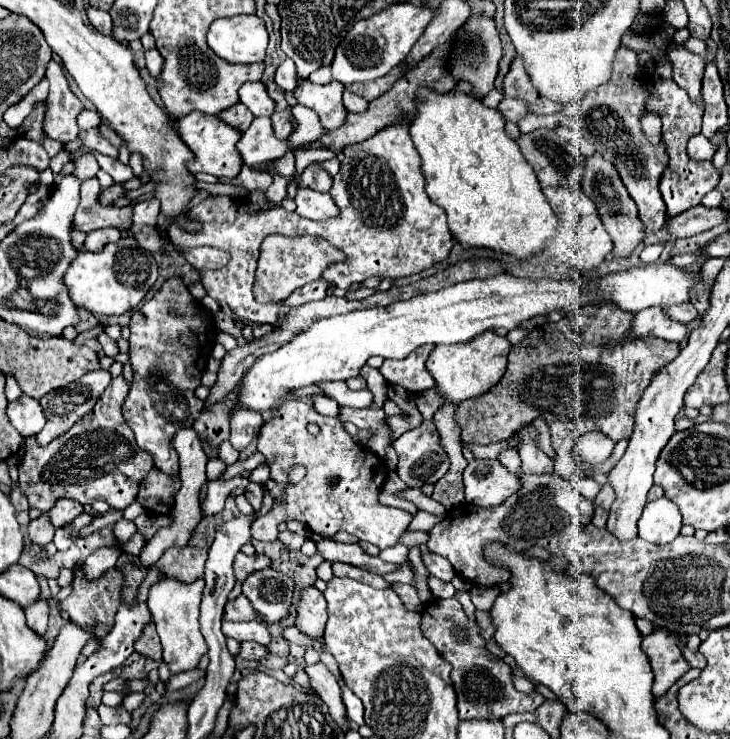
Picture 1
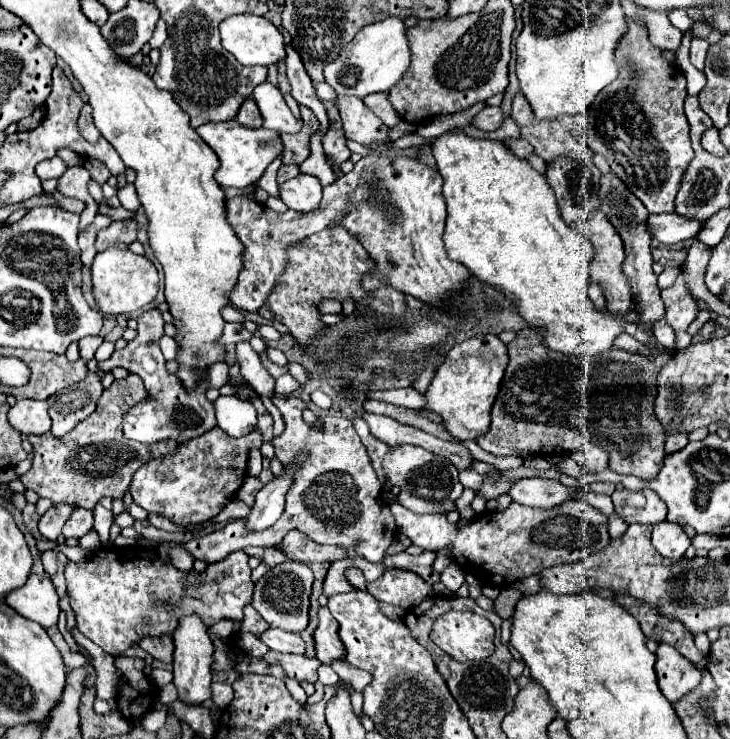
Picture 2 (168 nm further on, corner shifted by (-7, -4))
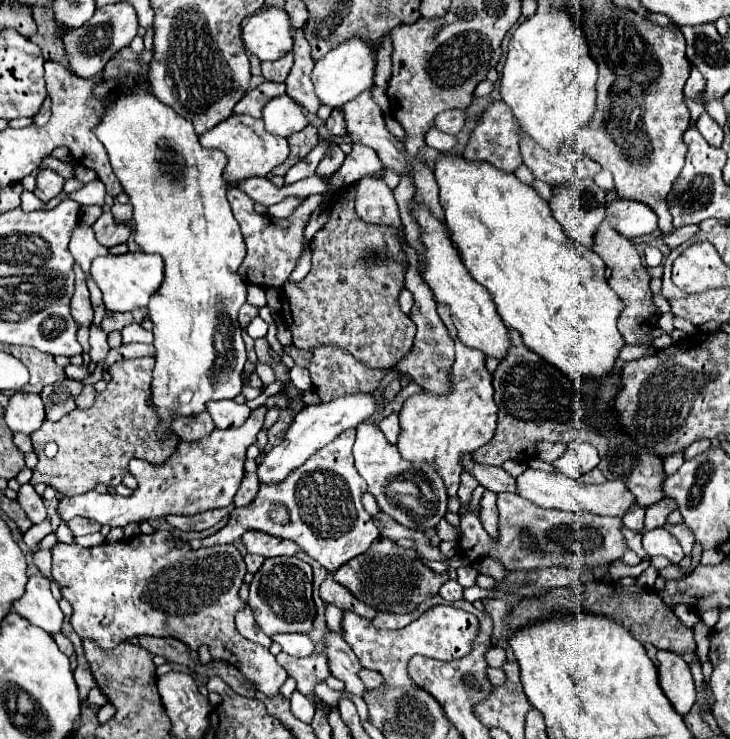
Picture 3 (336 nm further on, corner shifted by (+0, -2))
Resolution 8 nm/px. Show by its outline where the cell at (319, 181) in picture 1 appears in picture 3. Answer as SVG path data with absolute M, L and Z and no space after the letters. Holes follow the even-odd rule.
M337 108L337 110L331 112L331 116L325 122L325 128L327 128L327 132L329 132L331 138L345 136L345 116L343 116L341 108Z

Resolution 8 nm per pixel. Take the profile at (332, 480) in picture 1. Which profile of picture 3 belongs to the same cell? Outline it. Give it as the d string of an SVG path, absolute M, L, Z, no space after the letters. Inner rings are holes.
M349 428L339 434L325 448L317 450L303 466L293 470L285 482L265 484L259 488L255 500L245 508L235 508L229 514L229 522L217 534L203 540L205 546L215 544L233 544L241 538L245 530L261 530L265 534L293 540L305 554L325 566L329 572L335 572L339 566L351 558L363 554L371 542L379 536L377 526L371 516L361 506L361 496L367 490L365 480L353 466L353 442L355 428ZM273 504L285 504L291 512L291 524L281 526L267 518Z

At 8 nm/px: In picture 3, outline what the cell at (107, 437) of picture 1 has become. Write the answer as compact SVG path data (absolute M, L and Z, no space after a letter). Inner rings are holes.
M153 356L115 362L113 366L109 366L111 382L101 394L97 394L95 404L89 410L73 410L57 422L45 420L43 426L31 434L35 452L39 456L39 462L33 468L31 484L35 486L43 482L57 488L65 496L77 496L93 490L97 484L121 484L131 458L163 464L173 454L177 438L171 438L165 444L157 442L157 416L149 406L153 366ZM51 440L57 442L59 452L55 458L45 458L43 446Z

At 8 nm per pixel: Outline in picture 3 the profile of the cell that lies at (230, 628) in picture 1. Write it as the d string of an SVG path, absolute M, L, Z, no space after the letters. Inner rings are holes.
M275 634L273 640L279 642L283 646L283 652L291 656L309 656L315 648L307 634Z

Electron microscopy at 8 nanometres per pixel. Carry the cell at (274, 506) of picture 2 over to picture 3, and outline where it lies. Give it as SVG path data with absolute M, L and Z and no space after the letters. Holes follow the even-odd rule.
M359 392L359 394L347 394L347 396L341 396L341 398L335 398L327 404L315 404L315 406L305 406L293 420L285 440L275 446L265 458L263 462L259 464L257 468L257 476L259 476L259 482L279 482L281 478L285 478L291 470L295 470L297 466L301 466L309 454L317 452L321 446L325 446L327 442L331 442L333 438L337 438L343 430L347 428L355 428L359 426L361 422L369 420L375 410L381 406L379 402L379 394L373 394L373 392Z

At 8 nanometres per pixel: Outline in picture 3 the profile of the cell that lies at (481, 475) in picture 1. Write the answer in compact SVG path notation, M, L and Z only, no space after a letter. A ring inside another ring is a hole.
M527 468L521 476L517 476L517 490L519 496L535 502L541 508L557 508L567 512L591 512L599 516L617 516L623 518L631 506L637 504L635 496L629 492L625 482L621 480L607 480L603 484L585 484L573 478L565 478L565 474L543 472L535 468Z

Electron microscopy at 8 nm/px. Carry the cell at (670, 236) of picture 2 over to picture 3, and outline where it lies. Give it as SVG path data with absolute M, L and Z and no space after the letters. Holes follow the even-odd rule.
M613 200L605 206L605 212L609 226L627 240L633 240L641 234L651 234L657 228L657 216L653 214L653 210L635 200Z

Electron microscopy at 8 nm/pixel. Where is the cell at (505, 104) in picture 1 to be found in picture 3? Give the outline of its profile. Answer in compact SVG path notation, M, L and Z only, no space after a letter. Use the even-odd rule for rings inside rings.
M447 110L447 112L441 112L437 114L433 126L445 134L451 134L455 136L457 132L461 132L465 124L465 112L463 110Z

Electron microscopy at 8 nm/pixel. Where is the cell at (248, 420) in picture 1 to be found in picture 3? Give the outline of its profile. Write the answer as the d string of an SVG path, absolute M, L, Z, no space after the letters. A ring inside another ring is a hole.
M211 400L207 404L207 412L213 418L217 428L235 428L245 422L249 416L249 406L247 404L237 404L233 400Z

